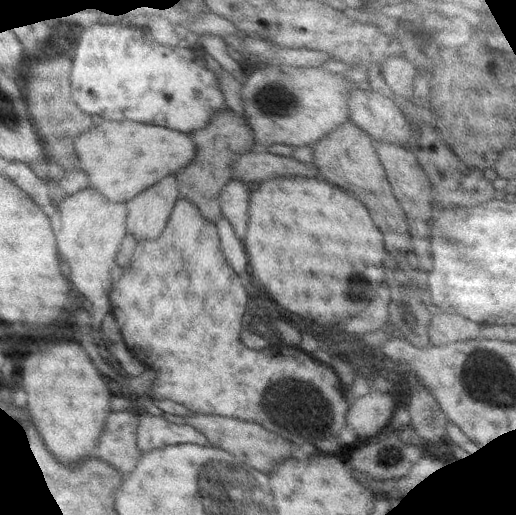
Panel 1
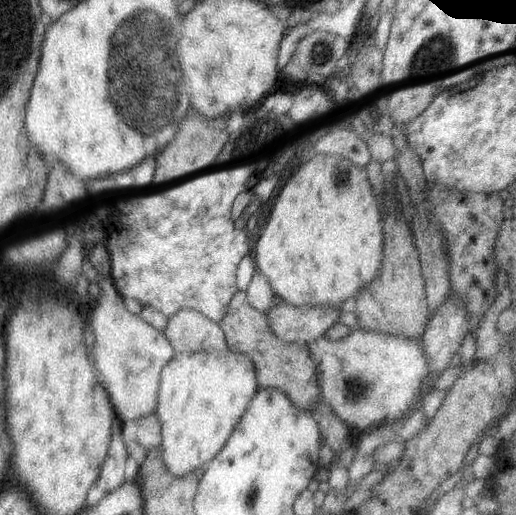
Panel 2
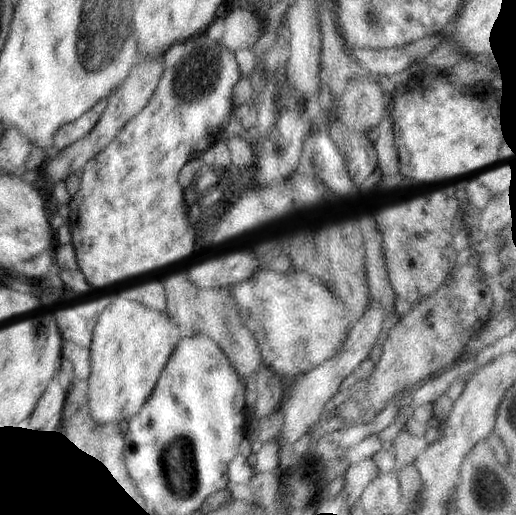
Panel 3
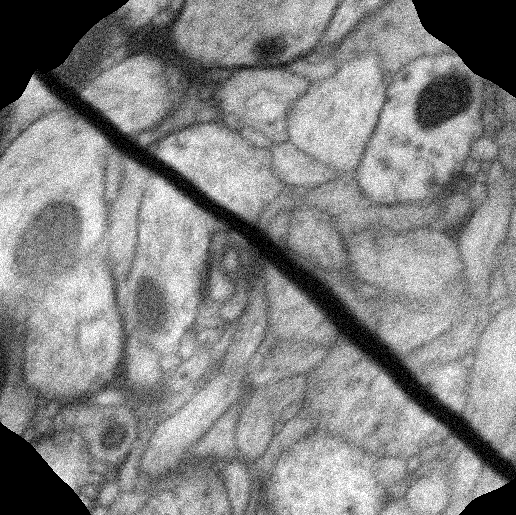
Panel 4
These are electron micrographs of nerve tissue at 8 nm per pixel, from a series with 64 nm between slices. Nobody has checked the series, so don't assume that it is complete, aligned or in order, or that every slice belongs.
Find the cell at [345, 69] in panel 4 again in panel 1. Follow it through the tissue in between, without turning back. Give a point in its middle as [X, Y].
[129, 158]

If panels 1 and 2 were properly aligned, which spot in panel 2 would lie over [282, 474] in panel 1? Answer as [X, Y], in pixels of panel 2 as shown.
[213, 91]

